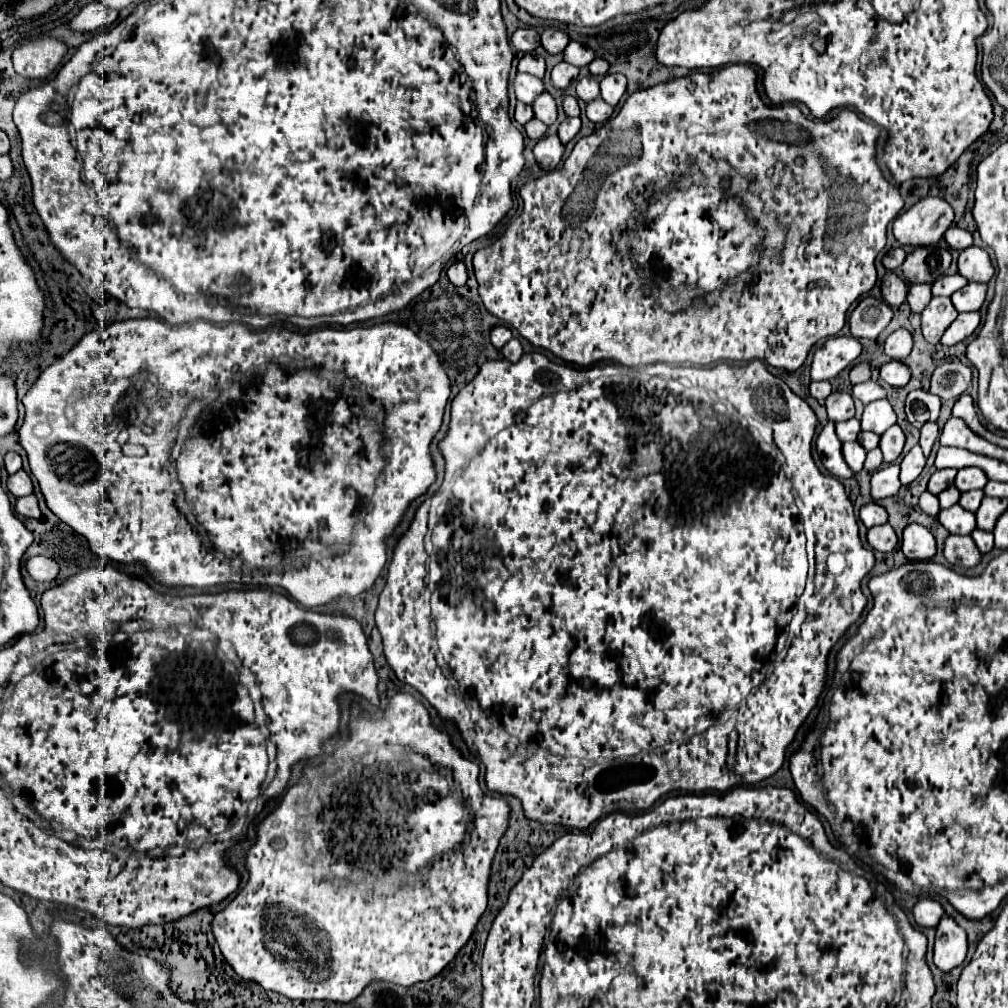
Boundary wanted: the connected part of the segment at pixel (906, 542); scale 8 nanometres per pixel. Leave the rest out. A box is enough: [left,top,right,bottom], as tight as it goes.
[903,525,937,561]

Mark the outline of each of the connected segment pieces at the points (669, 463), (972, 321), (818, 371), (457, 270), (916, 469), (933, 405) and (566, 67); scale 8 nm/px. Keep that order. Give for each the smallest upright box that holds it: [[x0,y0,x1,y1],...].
[[375,353,875,829],[941,311,981,345],[811,337,863,381],[447,261,467,285],[901,445,925,485],[905,389,941,429],[551,61,579,89]]

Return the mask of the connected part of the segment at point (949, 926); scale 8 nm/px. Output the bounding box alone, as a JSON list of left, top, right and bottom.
[933,917,967,971]

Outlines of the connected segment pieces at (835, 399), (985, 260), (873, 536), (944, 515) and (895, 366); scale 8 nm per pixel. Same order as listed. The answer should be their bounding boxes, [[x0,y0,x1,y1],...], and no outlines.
[[827,391,855,423],[957,245,995,283],[867,523,897,551],[939,505,977,535],[881,361,911,387]]

